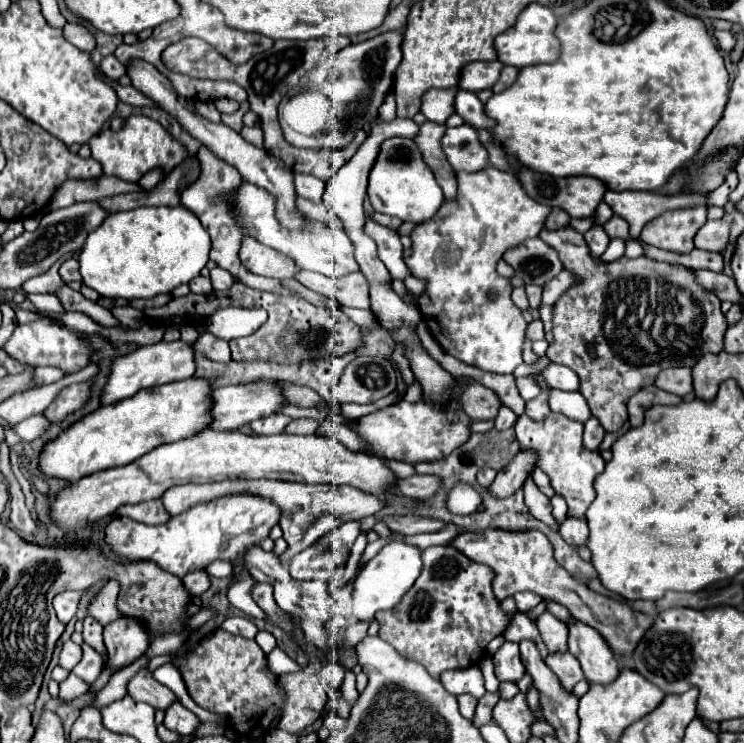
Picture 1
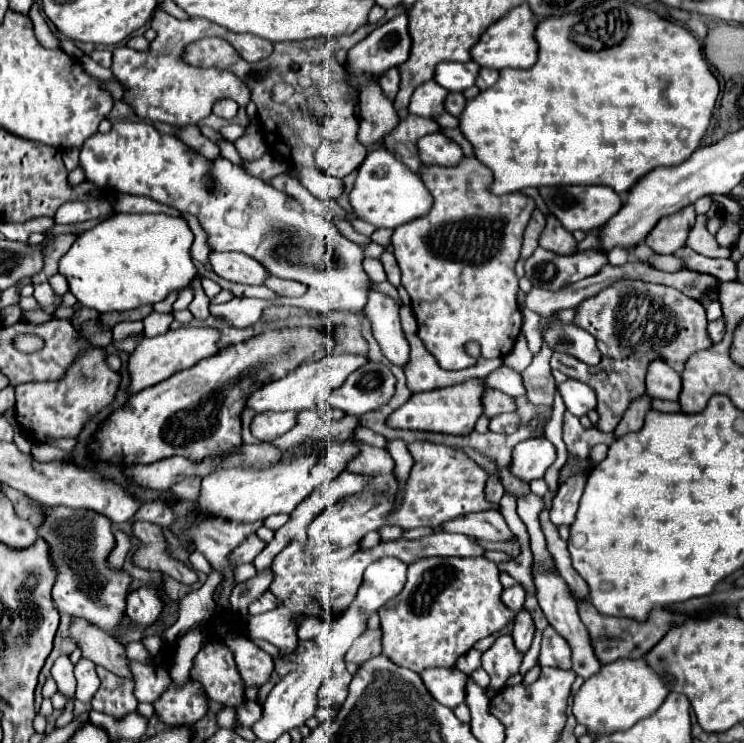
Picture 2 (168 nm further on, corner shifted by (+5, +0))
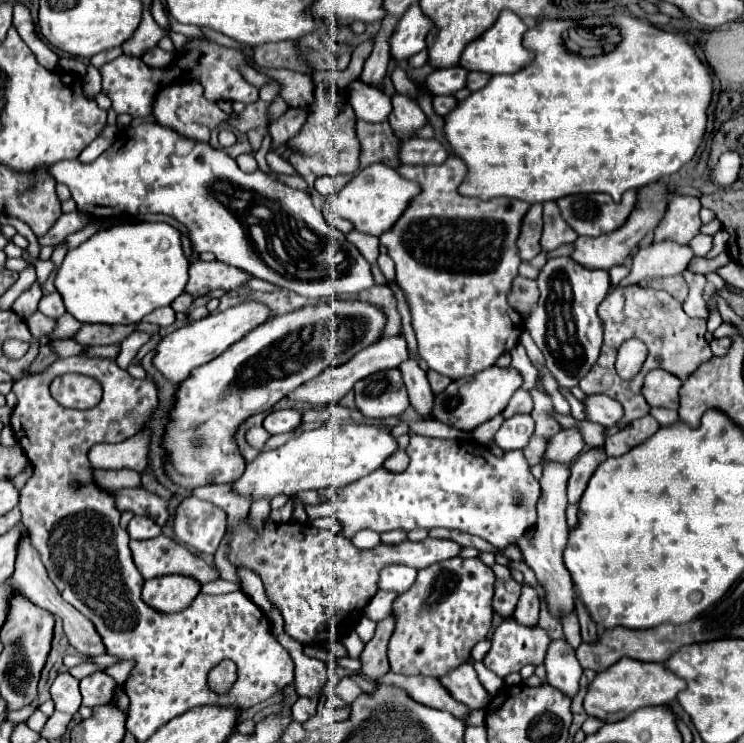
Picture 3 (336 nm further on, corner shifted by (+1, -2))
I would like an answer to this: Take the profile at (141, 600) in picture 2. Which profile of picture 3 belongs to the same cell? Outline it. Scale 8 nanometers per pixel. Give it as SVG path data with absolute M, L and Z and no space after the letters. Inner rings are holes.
M167 574L153 580L147 580L143 586L143 600L161 612L185 610L193 598L199 594L201 584L195 578L183 574Z

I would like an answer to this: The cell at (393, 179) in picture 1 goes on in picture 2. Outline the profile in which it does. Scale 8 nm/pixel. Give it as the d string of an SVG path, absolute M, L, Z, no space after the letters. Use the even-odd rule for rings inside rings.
M377 148L367 154L365 162L357 170L357 180L349 200L355 216L377 228L399 228L399 224L417 220L431 210L431 194L423 180L419 180L419 174L411 172L401 160L395 160L387 148Z

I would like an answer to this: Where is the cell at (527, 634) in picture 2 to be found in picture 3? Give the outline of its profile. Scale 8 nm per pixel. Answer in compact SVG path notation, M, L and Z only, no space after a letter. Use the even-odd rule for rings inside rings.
M523 584L513 616L523 626L535 626L537 624L537 620L539 620L539 596L537 596L537 590L533 586Z

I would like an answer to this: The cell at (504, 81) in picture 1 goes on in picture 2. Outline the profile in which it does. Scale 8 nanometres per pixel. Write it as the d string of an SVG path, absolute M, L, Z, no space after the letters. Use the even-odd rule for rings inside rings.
M481 68L479 78L477 78L477 86L479 86L481 90L485 90L485 88L495 86L497 80L499 80L499 70L493 70L493 68Z

